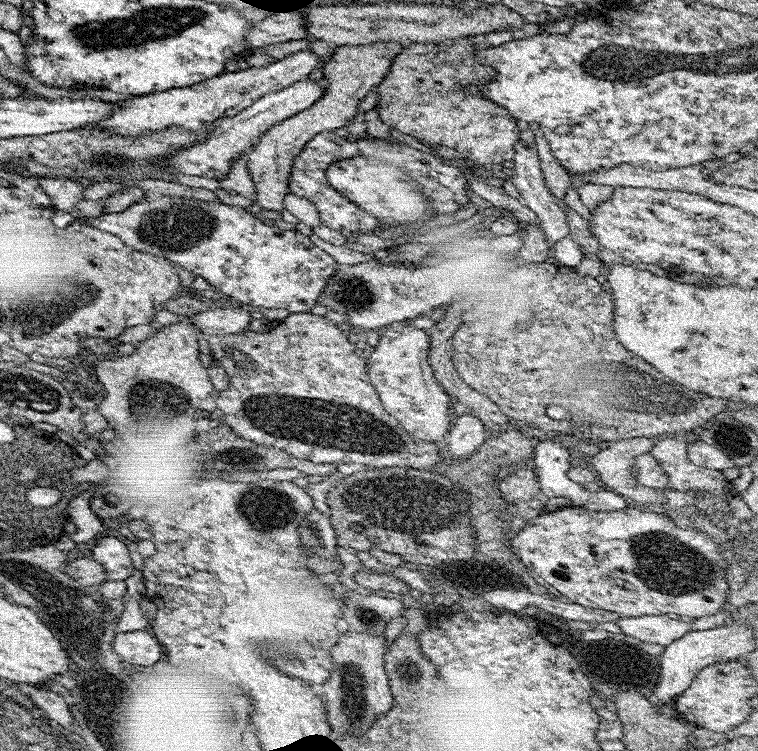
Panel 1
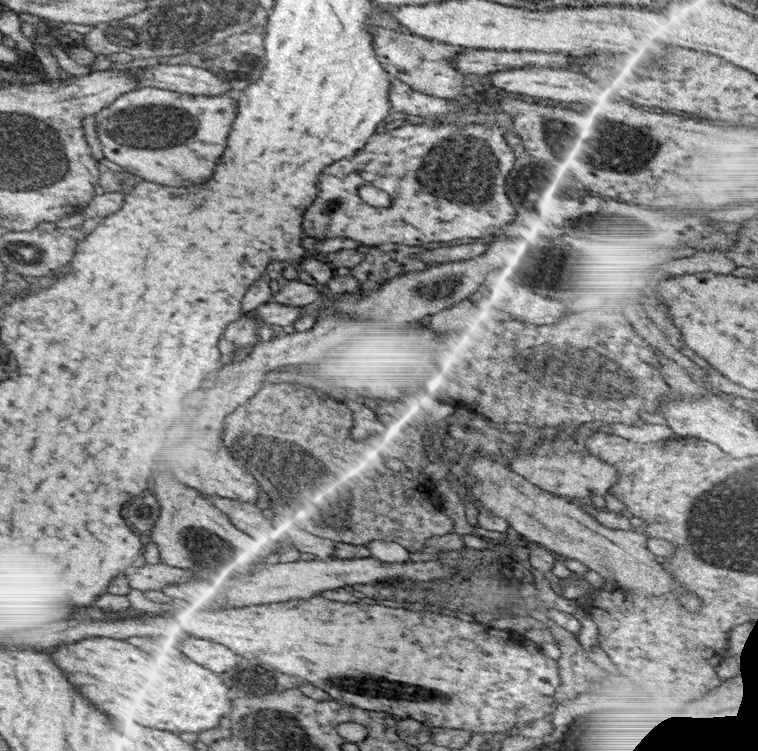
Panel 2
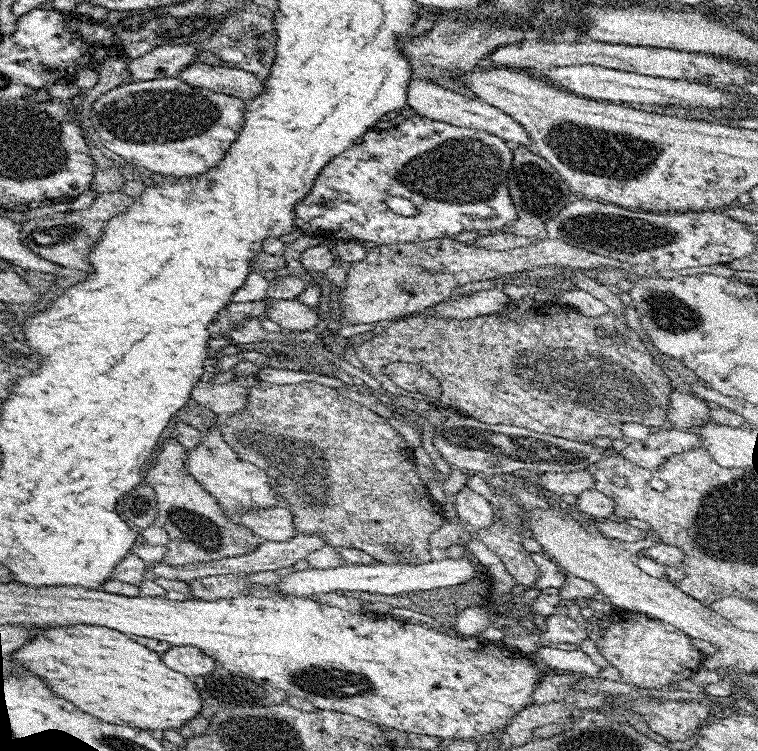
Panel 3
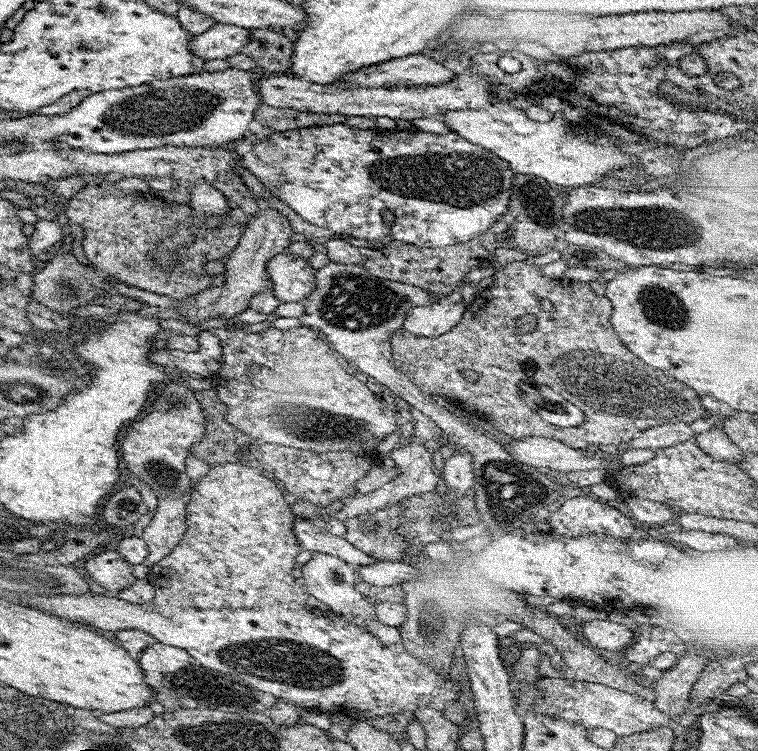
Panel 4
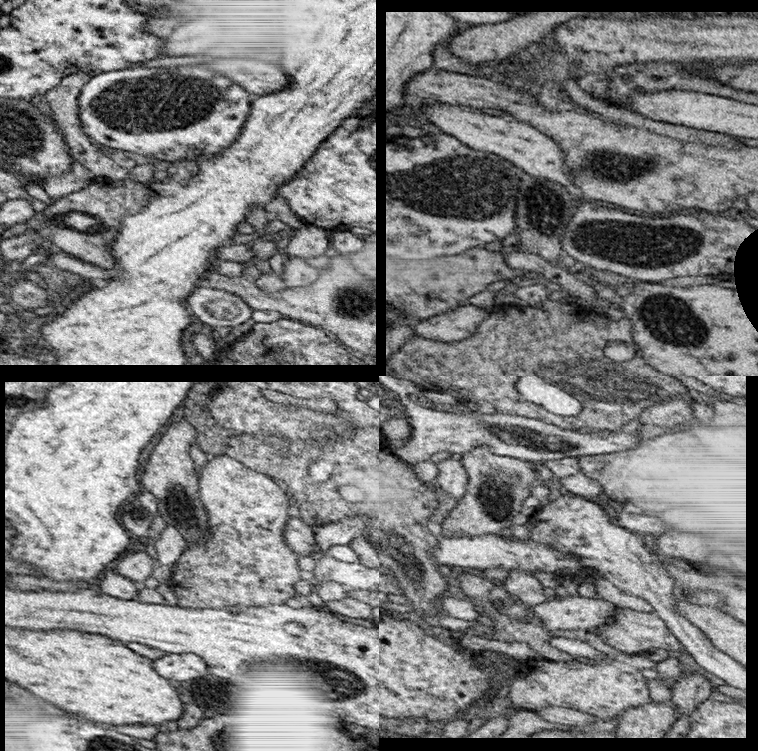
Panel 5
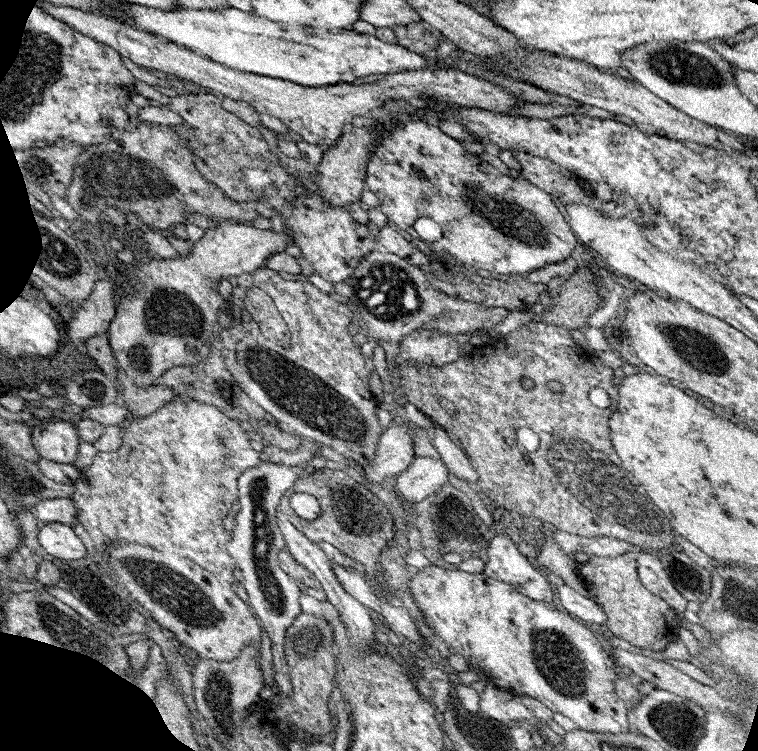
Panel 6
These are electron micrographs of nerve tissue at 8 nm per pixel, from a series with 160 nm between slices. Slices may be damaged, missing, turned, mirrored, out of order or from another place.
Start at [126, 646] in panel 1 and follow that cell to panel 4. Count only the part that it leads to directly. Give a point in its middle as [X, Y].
[158, 658]

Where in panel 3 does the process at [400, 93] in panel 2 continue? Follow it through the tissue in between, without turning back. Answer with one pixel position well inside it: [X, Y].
[430, 101]

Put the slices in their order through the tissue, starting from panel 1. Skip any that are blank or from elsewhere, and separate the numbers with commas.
1, 6, 4, 5, 3, 2

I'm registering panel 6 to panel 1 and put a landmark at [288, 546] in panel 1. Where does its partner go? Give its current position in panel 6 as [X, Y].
[228, 496]

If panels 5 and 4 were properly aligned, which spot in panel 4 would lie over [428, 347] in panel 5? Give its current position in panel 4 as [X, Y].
[421, 336]

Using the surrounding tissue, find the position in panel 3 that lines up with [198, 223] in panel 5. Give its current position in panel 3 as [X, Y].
[201, 234]

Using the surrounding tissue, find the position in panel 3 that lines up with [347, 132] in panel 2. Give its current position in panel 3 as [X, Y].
[353, 125]

